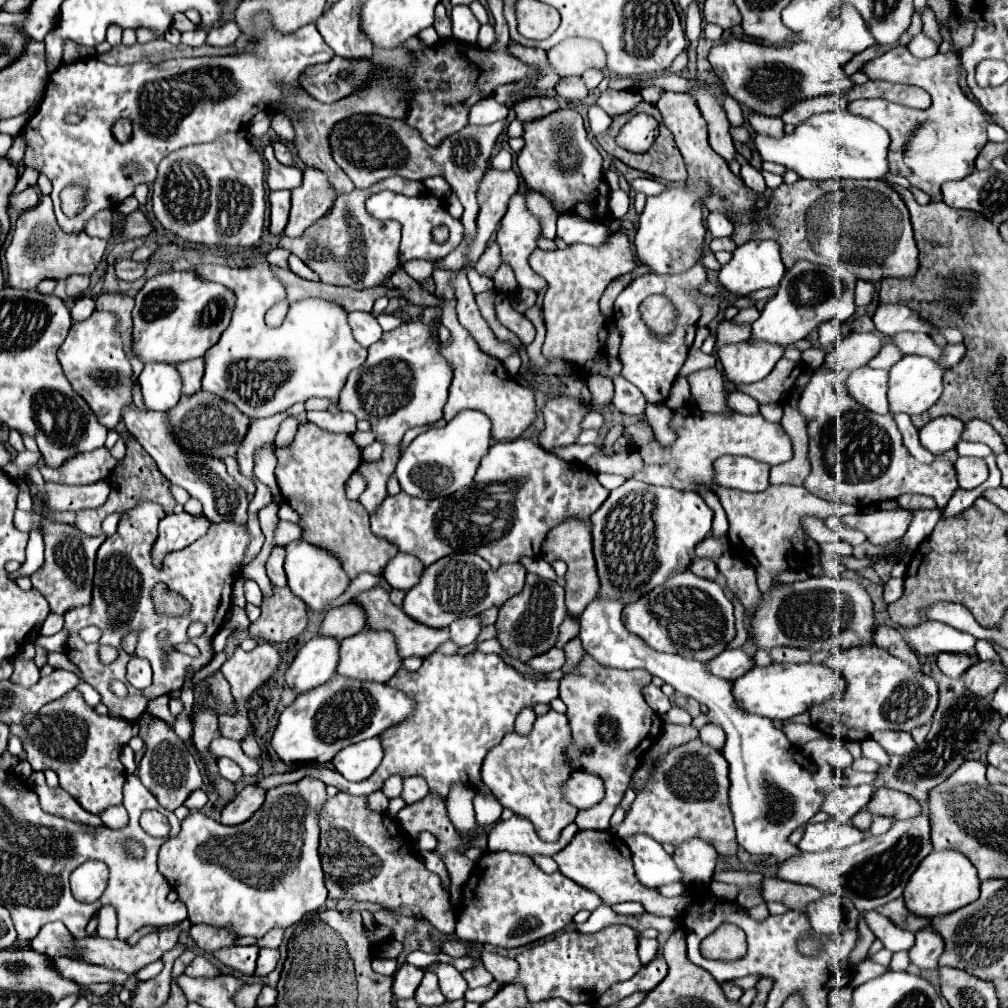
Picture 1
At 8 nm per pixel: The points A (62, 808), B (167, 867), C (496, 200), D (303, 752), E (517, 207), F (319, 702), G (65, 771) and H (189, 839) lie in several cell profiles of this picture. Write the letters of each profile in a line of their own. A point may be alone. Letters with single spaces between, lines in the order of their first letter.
A
B H
C
D F
E
G

